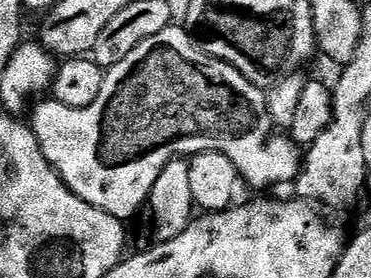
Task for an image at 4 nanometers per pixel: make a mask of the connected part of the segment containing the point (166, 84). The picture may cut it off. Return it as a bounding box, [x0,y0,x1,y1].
[31,26,303,222]

